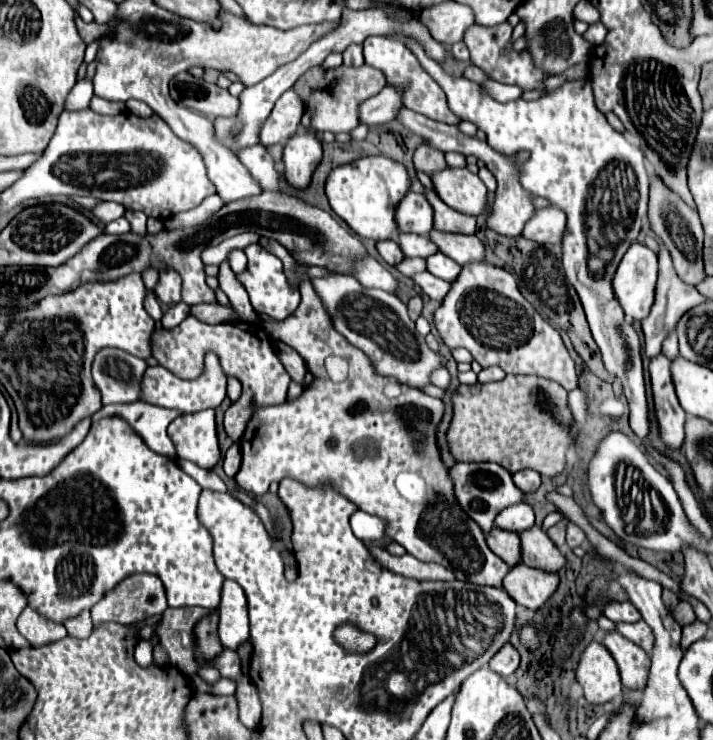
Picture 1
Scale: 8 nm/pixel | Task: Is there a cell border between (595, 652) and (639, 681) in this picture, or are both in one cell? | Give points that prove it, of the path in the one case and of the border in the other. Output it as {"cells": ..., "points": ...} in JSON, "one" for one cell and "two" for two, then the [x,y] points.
{"cells":"two","points":[[602,643],[610,652],[610,655],[612,655],[614,661],[616,661],[616,665],[618,665],[620,679],[625,691]]}

